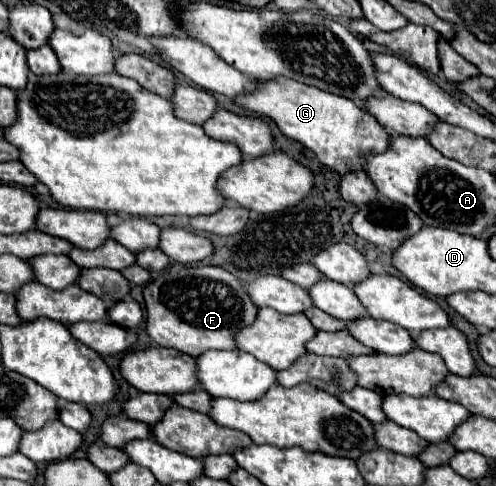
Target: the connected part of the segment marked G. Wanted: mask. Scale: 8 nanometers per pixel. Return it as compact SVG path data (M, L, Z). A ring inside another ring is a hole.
M294 79L258 83L260 85L254 93L244 95L242 99L238 97L236 103L256 111L258 115L274 119L286 137L314 151L322 165L340 175L342 171L360 171L362 163L366 163L366 155L374 155L374 151L386 151L386 141L390 143L390 133L364 107L358 107L346 97L326 93L318 87Z

